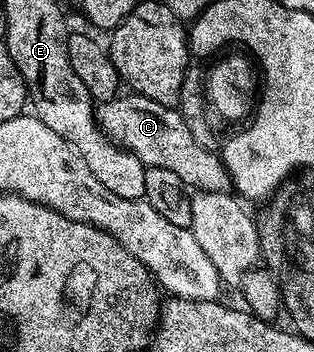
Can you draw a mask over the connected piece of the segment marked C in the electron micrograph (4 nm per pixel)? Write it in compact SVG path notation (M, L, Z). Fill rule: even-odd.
M122 92L118 97L101 103L96 117L98 127L117 146L131 150L147 167L168 168L168 172L176 172L182 183L195 191L226 192L231 189L230 177L221 157L198 143L196 135L175 107L156 104L156 100L148 100L148 96L143 94Z

